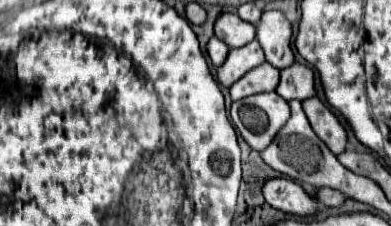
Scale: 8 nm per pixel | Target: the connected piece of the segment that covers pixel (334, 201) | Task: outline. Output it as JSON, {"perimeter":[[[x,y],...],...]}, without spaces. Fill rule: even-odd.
{"perimeter":[[[320,188],[316,190],[316,198],[324,204],[324,206],[340,206],[344,202],[344,194],[338,194],[336,190],[330,190],[330,188]]]}

